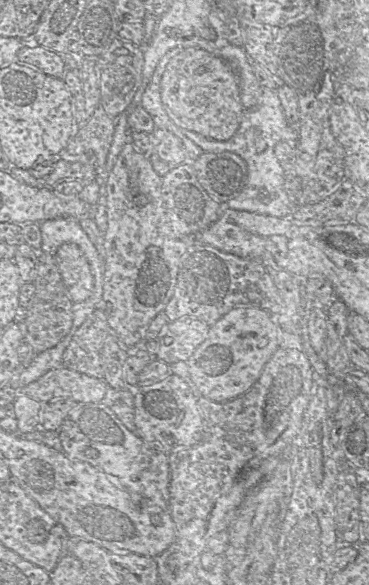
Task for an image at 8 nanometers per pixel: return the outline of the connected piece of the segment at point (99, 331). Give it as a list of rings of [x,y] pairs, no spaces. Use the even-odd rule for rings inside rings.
[[[96,307],[72,336],[62,356],[62,366],[96,378],[103,378],[101,349],[105,339],[112,333],[104,311]]]

